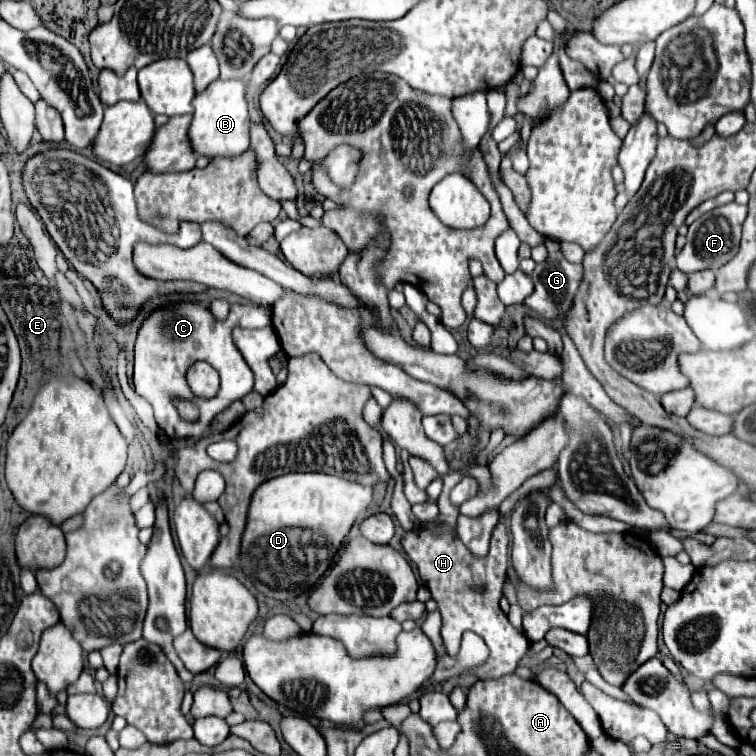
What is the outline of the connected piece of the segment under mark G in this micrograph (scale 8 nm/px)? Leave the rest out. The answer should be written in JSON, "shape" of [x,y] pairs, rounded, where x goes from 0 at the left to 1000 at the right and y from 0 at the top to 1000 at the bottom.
{"shape":[[[721,315],[721,325],[726,331],[726,339],[724,339],[721,347],[716,347],[716,349],[708,352],[708,357],[702,362],[705,376],[708,376],[708,384],[705,384],[705,389],[692,402],[702,410],[702,415],[708,415],[713,421],[718,418],[724,423],[737,423],[737,418],[745,418],[753,410],[753,405],[758,399],[758,392],[761,392],[761,386],[766,381],[769,365],[771,365],[771,354],[769,354],[769,349],[753,347],[742,336],[742,328],[739,328],[739,320],[737,317]]]}

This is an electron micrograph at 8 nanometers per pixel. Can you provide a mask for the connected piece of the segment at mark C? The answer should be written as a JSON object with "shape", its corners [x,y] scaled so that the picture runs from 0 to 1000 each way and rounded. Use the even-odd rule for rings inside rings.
{"shape":[[[237,399],[237,402],[202,413],[189,426],[181,452],[179,452],[179,497],[176,497],[179,519],[202,537],[205,556],[224,579],[269,575],[276,558],[290,545],[295,545],[306,532],[319,529],[324,521],[329,521],[335,516],[335,492],[327,484],[327,479],[321,476],[319,466],[311,460],[308,450],[303,447],[306,434],[316,431],[313,426],[337,426],[340,434],[348,434],[348,431],[358,429],[358,410],[345,407],[345,405],[308,402],[300,423],[287,426],[269,402]],[[261,476],[276,479],[292,497],[290,521],[279,529],[258,526],[247,511],[247,503],[245,503],[247,487]],[[231,529],[250,529],[261,540],[271,540],[271,548],[258,558],[247,558],[237,550],[237,545],[231,540]]]}

